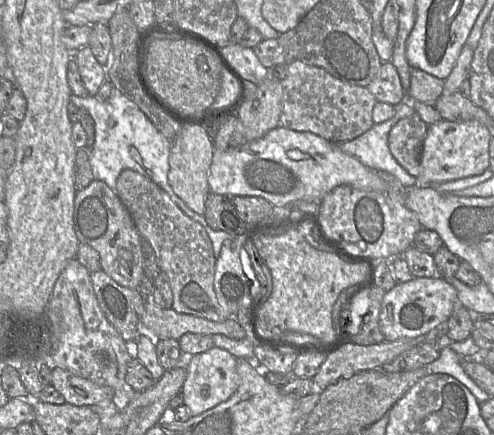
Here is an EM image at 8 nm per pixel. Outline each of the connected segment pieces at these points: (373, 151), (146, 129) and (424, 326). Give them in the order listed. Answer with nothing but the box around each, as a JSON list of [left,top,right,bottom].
[[337,103,417,188],[71,85,238,258],[379,277,458,341]]

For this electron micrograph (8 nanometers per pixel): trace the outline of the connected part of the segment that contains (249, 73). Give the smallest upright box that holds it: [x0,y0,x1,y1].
[221,43,270,85]

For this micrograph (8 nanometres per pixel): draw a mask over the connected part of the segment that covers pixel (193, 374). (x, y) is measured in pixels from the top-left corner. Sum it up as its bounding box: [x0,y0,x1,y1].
[182,347,240,416]

